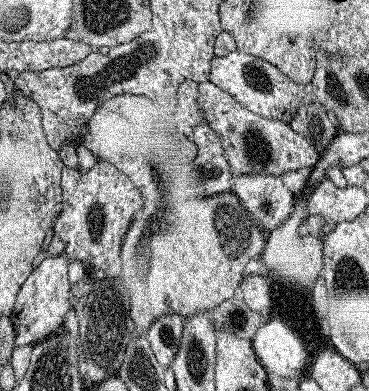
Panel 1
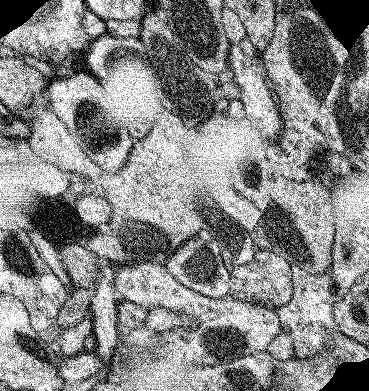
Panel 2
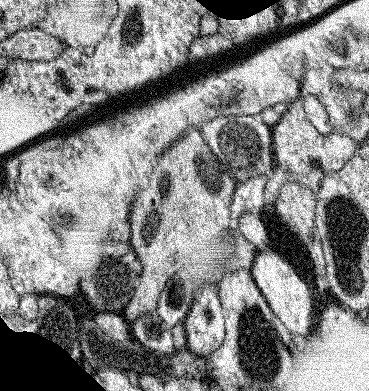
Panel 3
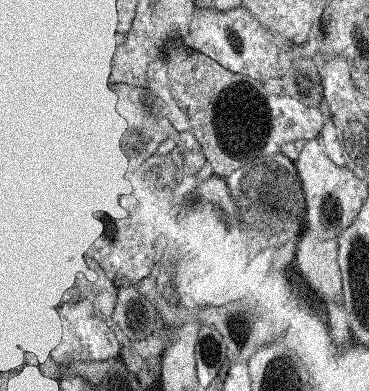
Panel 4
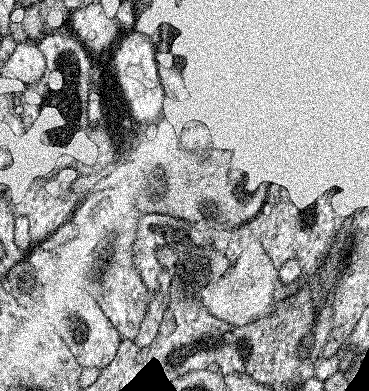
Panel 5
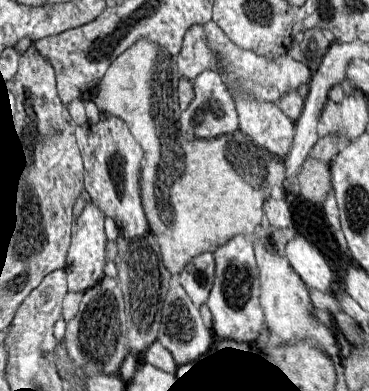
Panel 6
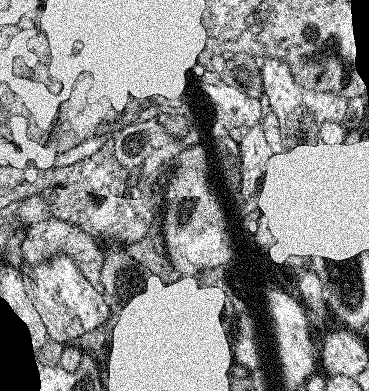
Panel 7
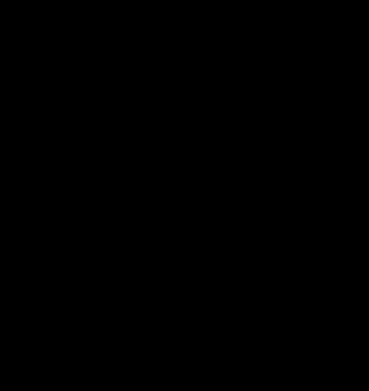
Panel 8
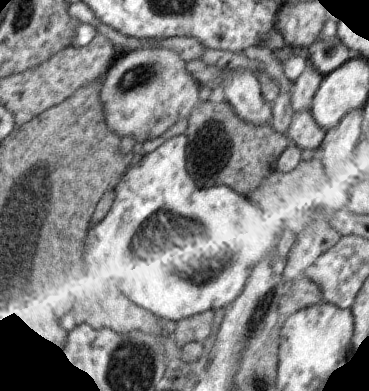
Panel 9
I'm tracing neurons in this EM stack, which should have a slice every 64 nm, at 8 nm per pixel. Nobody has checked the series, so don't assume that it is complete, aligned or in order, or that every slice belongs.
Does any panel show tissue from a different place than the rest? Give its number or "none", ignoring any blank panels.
9

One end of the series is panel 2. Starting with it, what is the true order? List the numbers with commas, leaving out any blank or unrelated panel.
2, 6, 1, 5, 3, 7, 4

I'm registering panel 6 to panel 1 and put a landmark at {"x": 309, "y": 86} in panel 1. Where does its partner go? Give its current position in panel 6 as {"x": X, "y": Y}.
{"x": 302, "y": 10}

